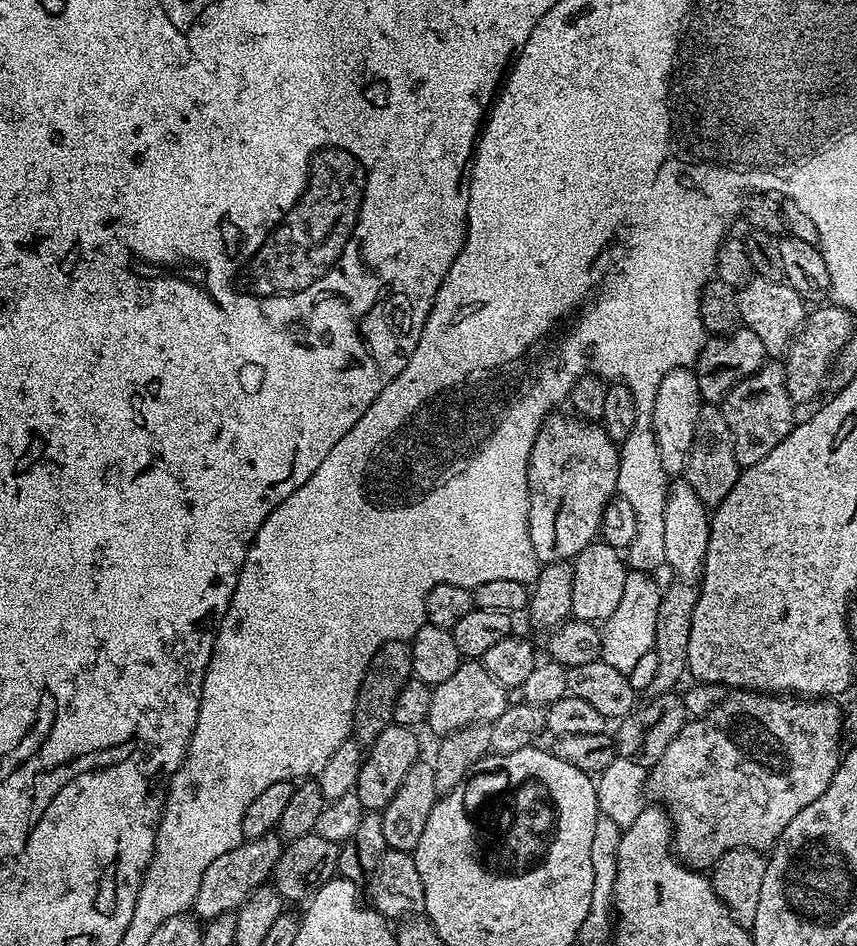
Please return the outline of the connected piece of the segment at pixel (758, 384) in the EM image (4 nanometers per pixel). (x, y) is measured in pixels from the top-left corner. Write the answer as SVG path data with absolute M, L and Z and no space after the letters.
M766 362L753 376L739 380L725 394L722 411L726 426L730 426L736 461L740 463L741 469L754 466L754 462L762 462L762 458L766 458L766 454L770 454L770 450L774 450L774 446L782 442L782 438L792 433L794 421L797 419L797 409L784 381L784 364Z

